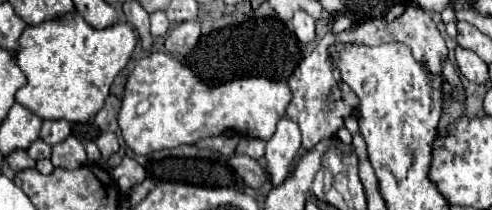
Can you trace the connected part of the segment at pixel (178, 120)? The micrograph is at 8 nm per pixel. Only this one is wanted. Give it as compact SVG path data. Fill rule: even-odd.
M151 52L137 62L127 80L119 112L119 128L125 144L135 154L151 154L155 150L195 144L201 138L225 130L239 130L245 136L269 140L289 102L291 90L287 88L287 82L251 76L221 86L207 86L171 54Z

